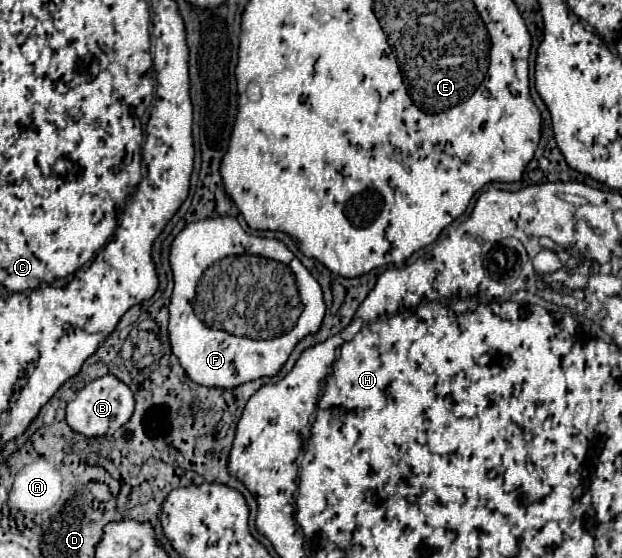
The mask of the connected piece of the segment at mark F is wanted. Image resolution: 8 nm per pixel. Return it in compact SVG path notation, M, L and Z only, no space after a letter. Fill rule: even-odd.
M217 216L217 218L207 218L207 220L199 220L199 222L191 222L187 224L173 240L171 244L171 252L169 252L169 264L173 270L173 294L171 294L171 302L169 302L169 342L171 342L171 350L177 356L179 364L183 366L183 370L187 372L187 376L201 384L201 386L215 386L215 388L235 388L239 384L257 380L257 378L271 378L277 376L279 370L283 368L283 364L287 362L289 354L293 352L293 348L297 346L299 340L303 340L309 334L315 334L321 326L321 320L325 316L325 302L323 302L323 294L321 294L321 286L319 282L313 278L313 274L299 262L299 258L277 238L255 238L249 236L241 224L235 218L229 216ZM235 252L259 252L259 256L271 258L283 264L291 264L291 270L295 272L297 278L297 287L299 296L297 296L297 308L289 306L291 314L287 314L283 308L283 314L273 314L273 336L271 338L250 338L238 337L228 332L211 332L211 328L203 328L203 324L199 324L199 320L195 320L195 312L191 312L191 300L195 298L195 280L199 280L199 276L203 274L203 268L207 268L207 264L213 264L215 260L221 260L227 256L235 256Z

